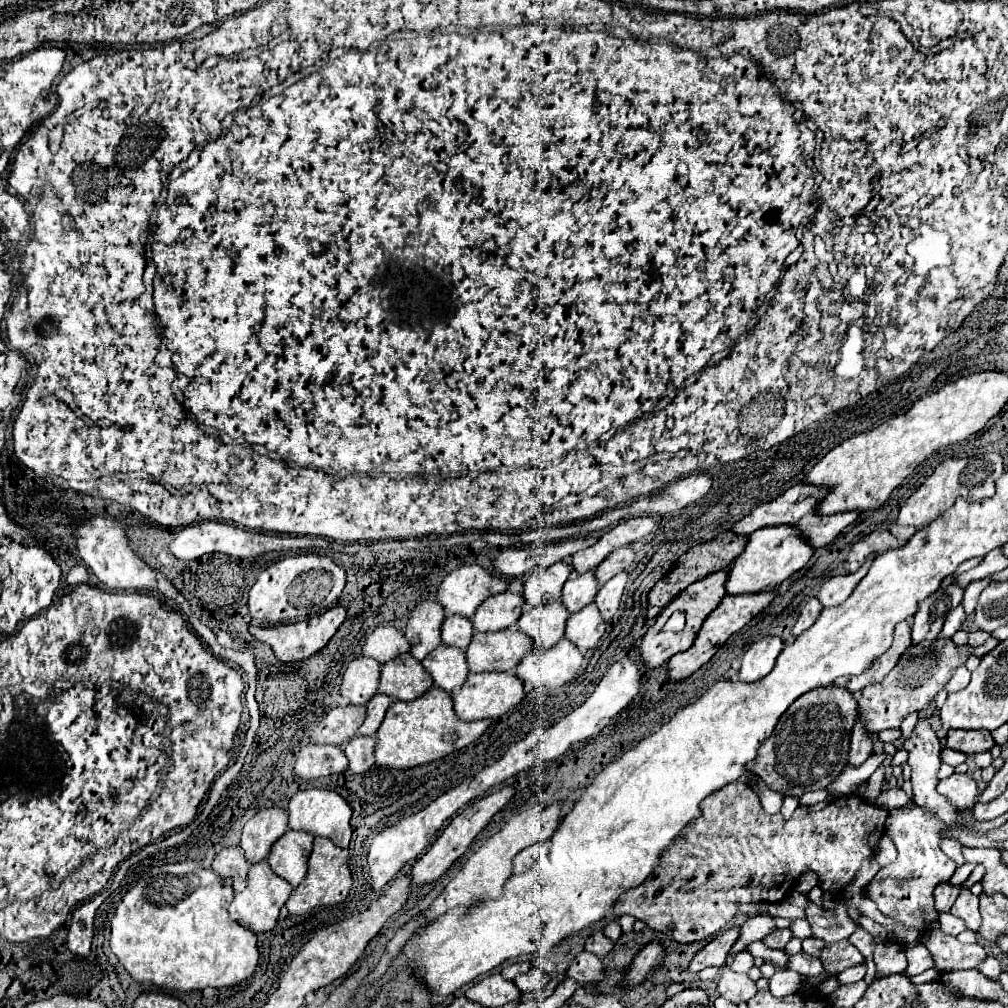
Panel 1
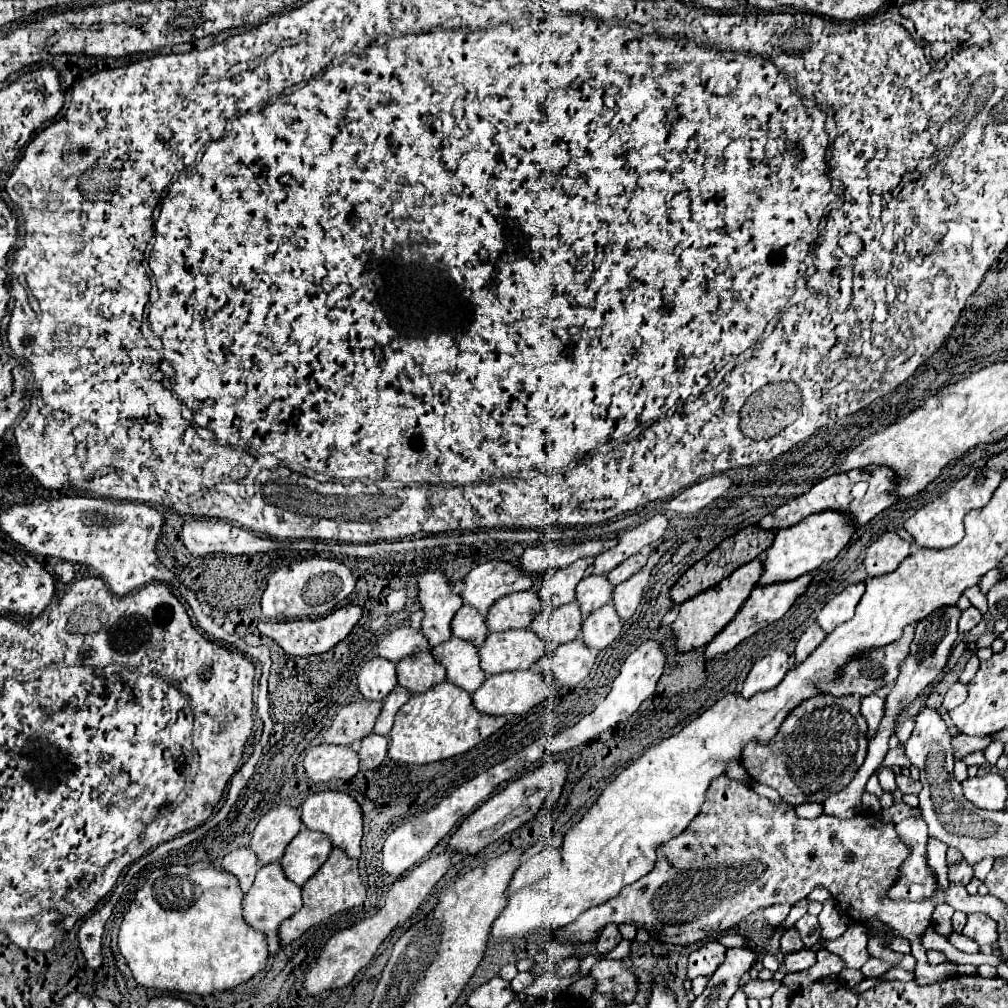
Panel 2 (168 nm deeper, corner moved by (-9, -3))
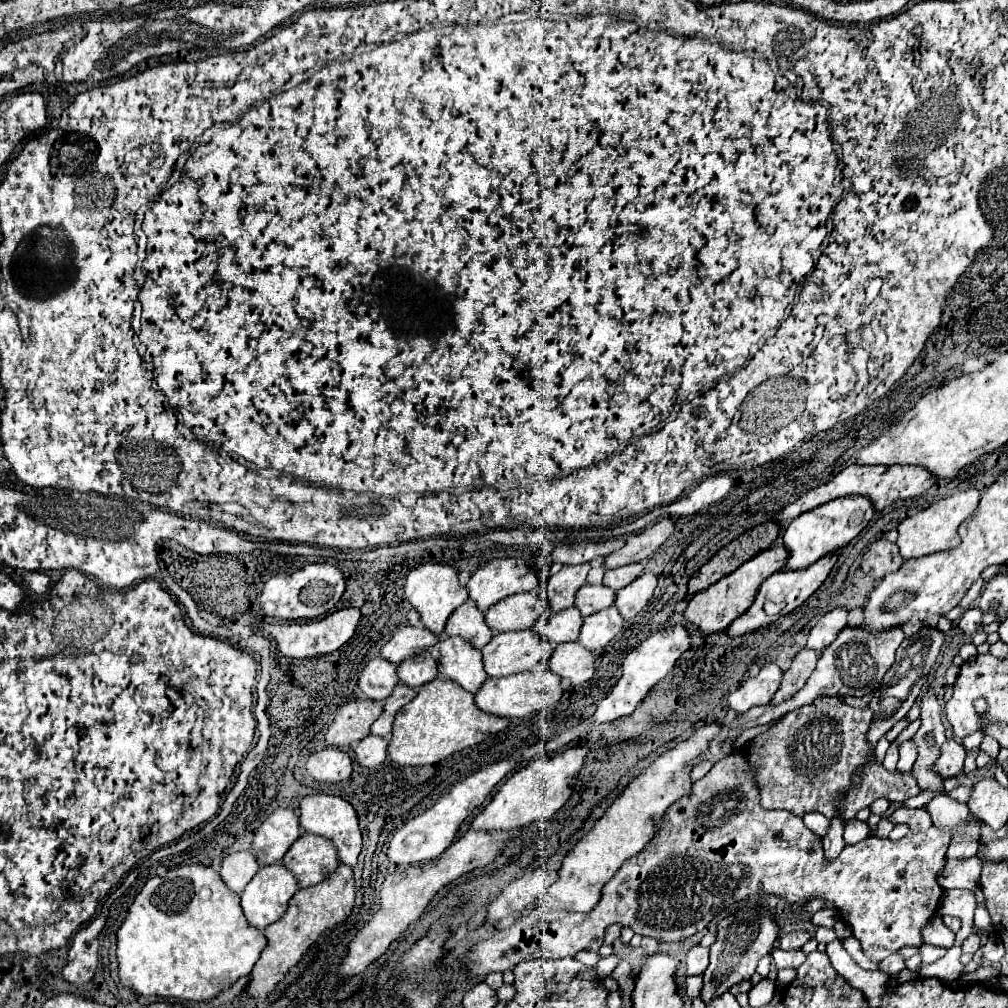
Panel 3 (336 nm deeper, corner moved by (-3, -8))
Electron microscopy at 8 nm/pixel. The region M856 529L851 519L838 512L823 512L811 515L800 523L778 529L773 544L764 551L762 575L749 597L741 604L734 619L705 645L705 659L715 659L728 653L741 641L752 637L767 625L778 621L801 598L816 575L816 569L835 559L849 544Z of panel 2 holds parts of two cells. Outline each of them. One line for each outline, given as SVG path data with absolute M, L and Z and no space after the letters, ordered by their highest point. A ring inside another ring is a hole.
M838 512L816 513L792 527L778 529L773 544L764 551L762 575L756 586L767 587L774 583L793 581L806 573L816 572L818 567L839 555L855 532L851 519Z
M815 572L806 573L806 575L797 577L797 579L793 579L793 581L774 583L773 585L767 585L767 587L756 586L749 594L748 599L741 604L734 619L732 619L720 633L717 633L710 643L705 645L703 650L705 659L715 659L715 657L719 655L732 651L741 641L752 637L757 631L781 619L781 617L789 611L790 607L795 604L796 599L802 597L815 575Z

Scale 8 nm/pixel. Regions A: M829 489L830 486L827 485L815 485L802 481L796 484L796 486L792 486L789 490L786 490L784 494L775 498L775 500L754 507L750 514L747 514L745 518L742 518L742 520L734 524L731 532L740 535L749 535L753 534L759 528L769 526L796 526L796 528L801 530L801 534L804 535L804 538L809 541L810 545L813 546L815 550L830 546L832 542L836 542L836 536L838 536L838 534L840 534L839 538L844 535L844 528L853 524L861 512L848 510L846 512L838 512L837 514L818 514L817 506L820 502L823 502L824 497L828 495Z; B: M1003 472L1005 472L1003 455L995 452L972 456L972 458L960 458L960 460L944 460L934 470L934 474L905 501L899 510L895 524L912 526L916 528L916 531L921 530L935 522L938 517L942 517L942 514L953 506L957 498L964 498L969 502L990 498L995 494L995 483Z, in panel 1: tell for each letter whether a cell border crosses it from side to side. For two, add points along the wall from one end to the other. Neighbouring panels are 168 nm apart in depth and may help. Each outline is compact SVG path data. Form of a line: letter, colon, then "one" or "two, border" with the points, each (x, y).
A: one
B: one

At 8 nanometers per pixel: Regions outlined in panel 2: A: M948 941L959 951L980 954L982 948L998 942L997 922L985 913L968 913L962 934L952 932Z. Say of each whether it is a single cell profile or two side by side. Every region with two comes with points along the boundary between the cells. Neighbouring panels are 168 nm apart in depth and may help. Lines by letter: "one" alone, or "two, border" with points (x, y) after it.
A: two, border (961, 934), (974, 940), (982, 947)

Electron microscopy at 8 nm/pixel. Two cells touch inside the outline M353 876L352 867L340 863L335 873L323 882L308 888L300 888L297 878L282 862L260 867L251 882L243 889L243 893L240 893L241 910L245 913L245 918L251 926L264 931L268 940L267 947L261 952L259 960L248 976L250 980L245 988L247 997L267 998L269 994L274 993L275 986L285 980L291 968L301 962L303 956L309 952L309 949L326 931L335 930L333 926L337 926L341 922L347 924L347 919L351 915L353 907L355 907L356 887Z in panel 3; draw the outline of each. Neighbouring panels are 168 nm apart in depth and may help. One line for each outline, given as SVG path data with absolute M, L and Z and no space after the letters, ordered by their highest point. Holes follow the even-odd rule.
M282 862L260 867L240 893L241 910L251 926L265 931L285 914L299 889L297 878Z
M340 863L335 873L323 882L297 890L289 901L285 914L265 928L264 935L268 944L248 976L250 980L245 988L247 997L267 998L274 993L275 986L285 980L291 968L301 962L303 956L326 931L335 930L333 926L341 922L347 924L347 919L355 907L356 887L353 876L352 867Z

